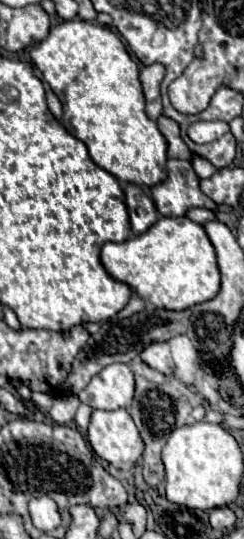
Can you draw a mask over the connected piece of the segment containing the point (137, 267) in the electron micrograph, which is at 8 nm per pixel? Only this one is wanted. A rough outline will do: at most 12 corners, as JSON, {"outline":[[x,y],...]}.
{"outline":[[161,217],[105,243],[101,263],[145,303],[189,309],[219,293],[203,225]]}

